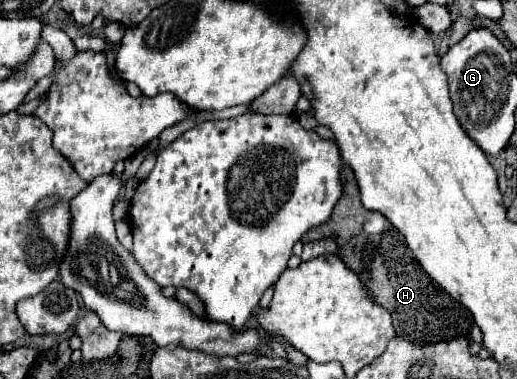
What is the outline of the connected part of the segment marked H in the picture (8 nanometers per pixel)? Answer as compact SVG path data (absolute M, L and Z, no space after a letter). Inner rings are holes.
M348 165L340 167L340 181L344 187L340 203L334 207L326 223L302 235L302 243L330 237L330 235L336 237L340 245L342 261L346 263L348 269L360 275L360 281L366 287L368 295L374 301L378 301L378 305L390 311L396 335L412 343L436 343L436 341L450 341L454 337L468 337L474 327L472 315L464 305L454 301L442 287L432 285L430 277L426 275L426 271L420 267L420 263L408 249L404 237L396 229L390 229L388 235L368 235L362 229L368 211L360 203L356 177ZM426 289L434 289L434 291L426 291Z

